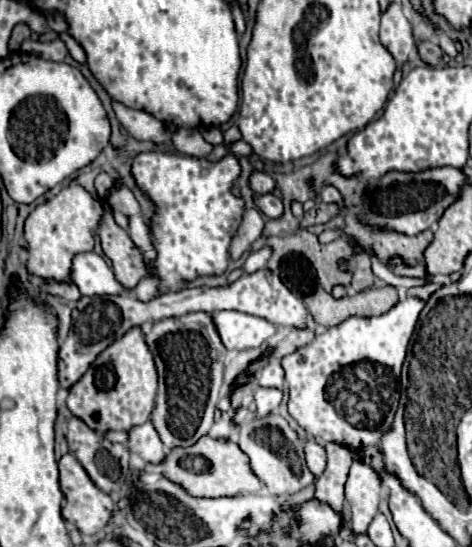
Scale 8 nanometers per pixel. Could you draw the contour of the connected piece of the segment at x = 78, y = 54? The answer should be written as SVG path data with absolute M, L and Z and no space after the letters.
M62 32L62 34L58 34L58 38L66 44L66 48L70 50L70 56L74 58L74 60L78 60L78 62L86 62L86 54L84 54L84 50L80 48L80 44L68 34L68 32Z

